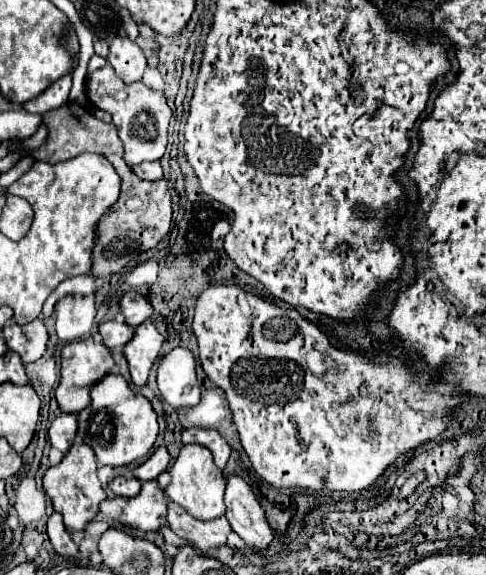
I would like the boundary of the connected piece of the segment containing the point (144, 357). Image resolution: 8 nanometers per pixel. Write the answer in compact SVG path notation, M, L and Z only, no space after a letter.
M146 319L142 327L134 329L134 337L124 347L124 357L128 359L134 385L146 385L150 369L160 357L162 343L164 343L164 337L156 331L150 319Z

